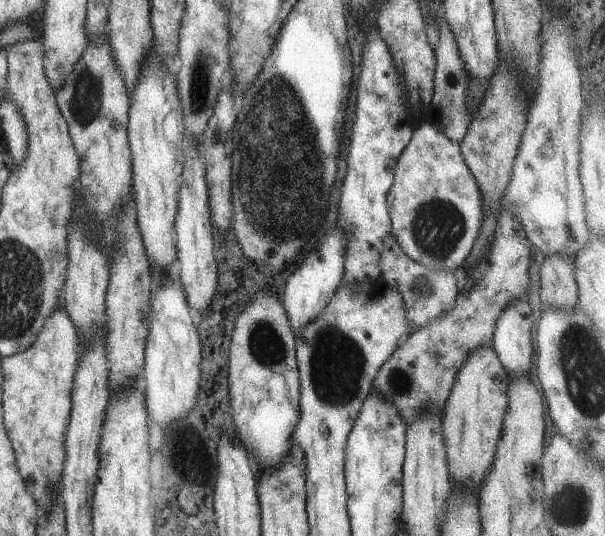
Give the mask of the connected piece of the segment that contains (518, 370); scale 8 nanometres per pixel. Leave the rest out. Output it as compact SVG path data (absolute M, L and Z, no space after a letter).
M527 299L512 300L495 322L493 351L507 376L527 378L531 367L531 309Z

